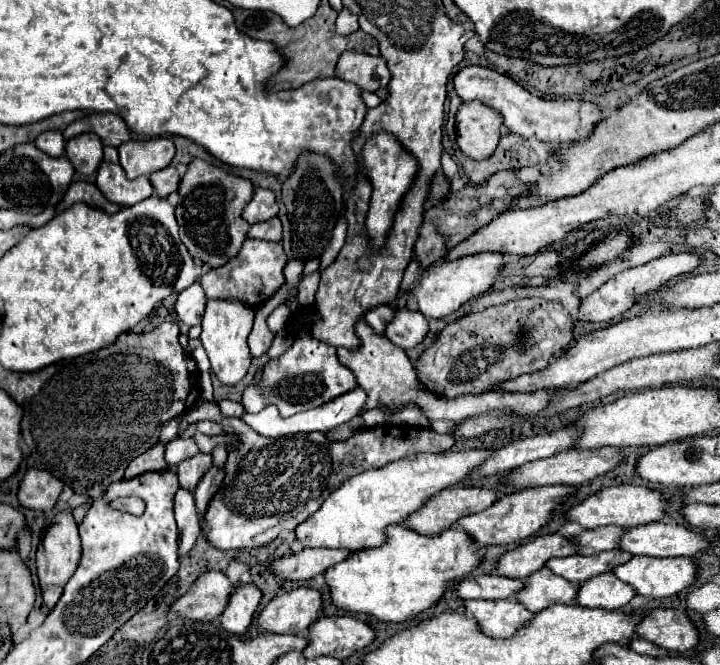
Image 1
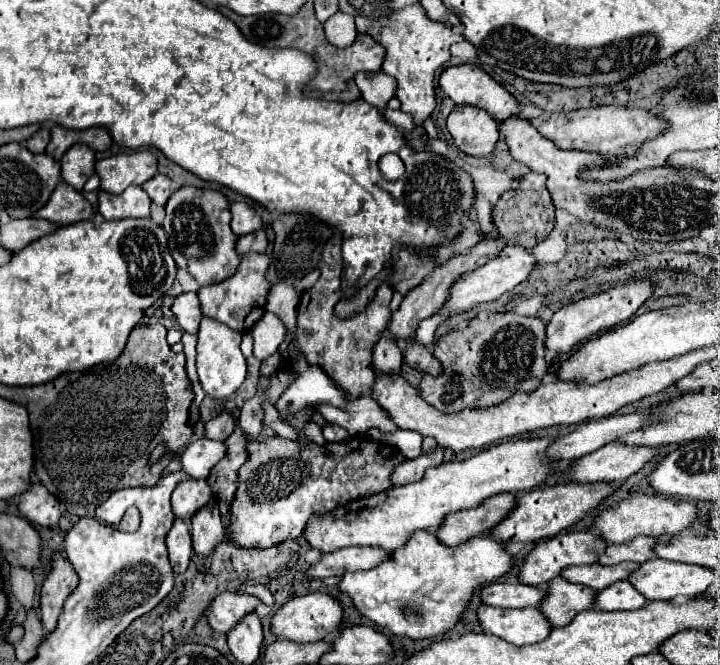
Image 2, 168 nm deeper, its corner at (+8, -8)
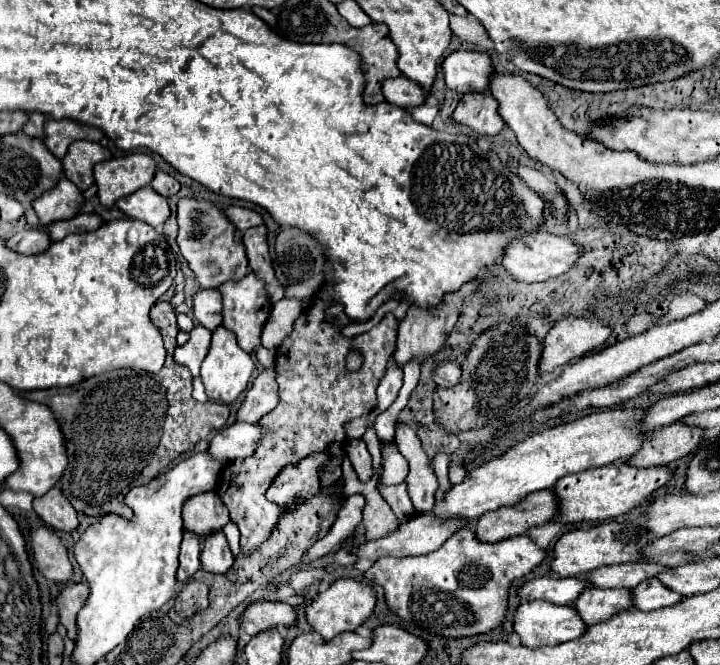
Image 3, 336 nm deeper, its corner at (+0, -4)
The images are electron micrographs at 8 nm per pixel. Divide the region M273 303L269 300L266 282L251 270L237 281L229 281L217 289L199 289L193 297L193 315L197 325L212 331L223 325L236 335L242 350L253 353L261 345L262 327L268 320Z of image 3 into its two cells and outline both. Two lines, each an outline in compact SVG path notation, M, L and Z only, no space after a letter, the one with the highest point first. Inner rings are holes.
M251 270L237 281L229 281L217 287L222 297L222 325L236 335L237 343L242 350L253 353L261 345L262 327L268 320L272 305L269 300L266 282L259 279Z
M199 289L193 297L193 315L197 325L212 331L222 325L222 297L218 289Z

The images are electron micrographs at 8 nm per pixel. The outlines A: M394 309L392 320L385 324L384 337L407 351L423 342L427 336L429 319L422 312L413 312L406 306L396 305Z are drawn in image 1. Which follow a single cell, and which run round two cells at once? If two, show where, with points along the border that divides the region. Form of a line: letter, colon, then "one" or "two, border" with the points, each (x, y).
A: one

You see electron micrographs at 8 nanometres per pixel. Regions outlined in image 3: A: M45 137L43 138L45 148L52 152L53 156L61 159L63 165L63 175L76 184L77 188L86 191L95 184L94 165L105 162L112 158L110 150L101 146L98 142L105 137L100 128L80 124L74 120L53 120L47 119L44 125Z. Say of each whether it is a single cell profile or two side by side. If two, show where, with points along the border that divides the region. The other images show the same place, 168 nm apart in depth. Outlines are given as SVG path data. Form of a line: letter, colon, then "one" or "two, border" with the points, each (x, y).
A: two, border (97, 142), (77, 140), (67, 149), (62, 159)

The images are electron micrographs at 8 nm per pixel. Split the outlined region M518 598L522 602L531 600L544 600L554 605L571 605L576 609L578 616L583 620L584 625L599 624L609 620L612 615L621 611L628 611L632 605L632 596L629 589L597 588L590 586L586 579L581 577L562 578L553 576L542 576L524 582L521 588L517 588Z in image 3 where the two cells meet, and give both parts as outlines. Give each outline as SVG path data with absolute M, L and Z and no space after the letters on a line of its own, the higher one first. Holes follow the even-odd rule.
M551 574L524 582L521 588L517 588L517 595L522 602L544 600L554 605L572 605L589 586L589 582L581 577L562 578Z
M589 586L578 595L577 602L571 606L576 609L584 625L599 624L609 620L612 615L628 611L632 605L629 589L597 588Z

